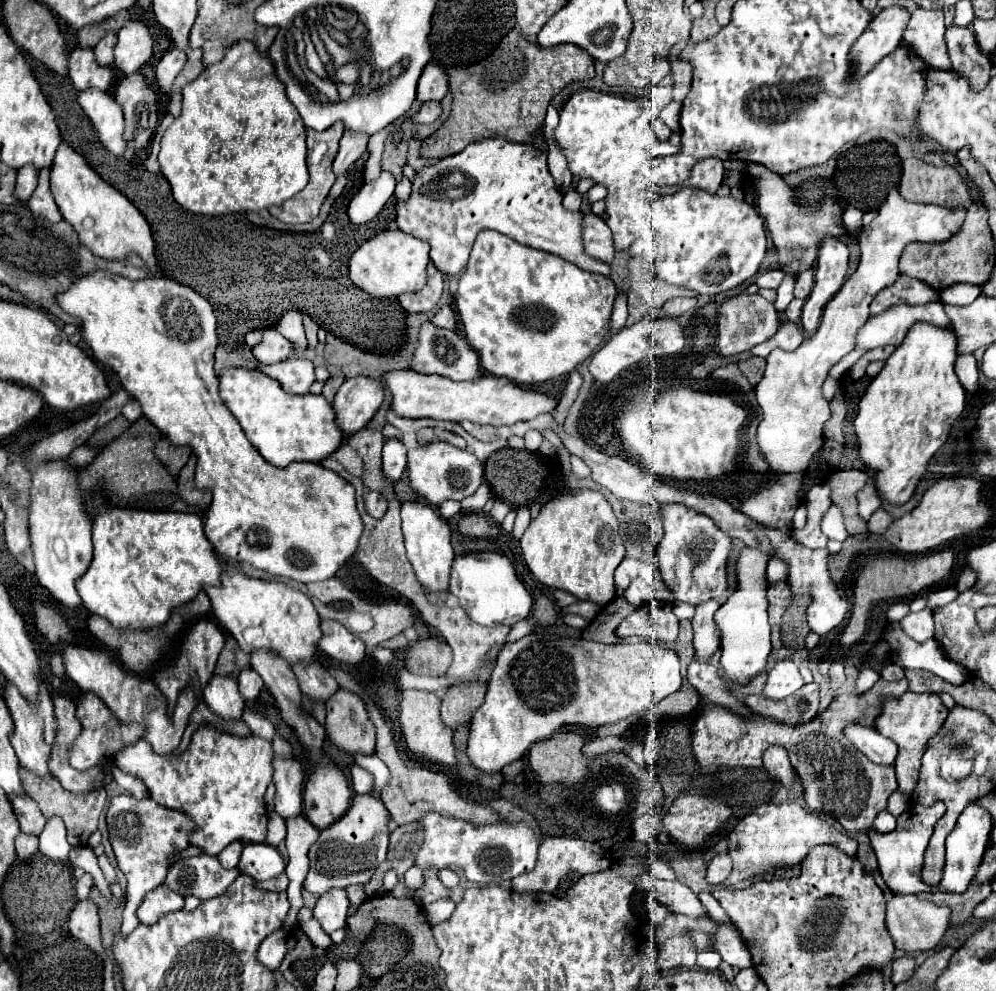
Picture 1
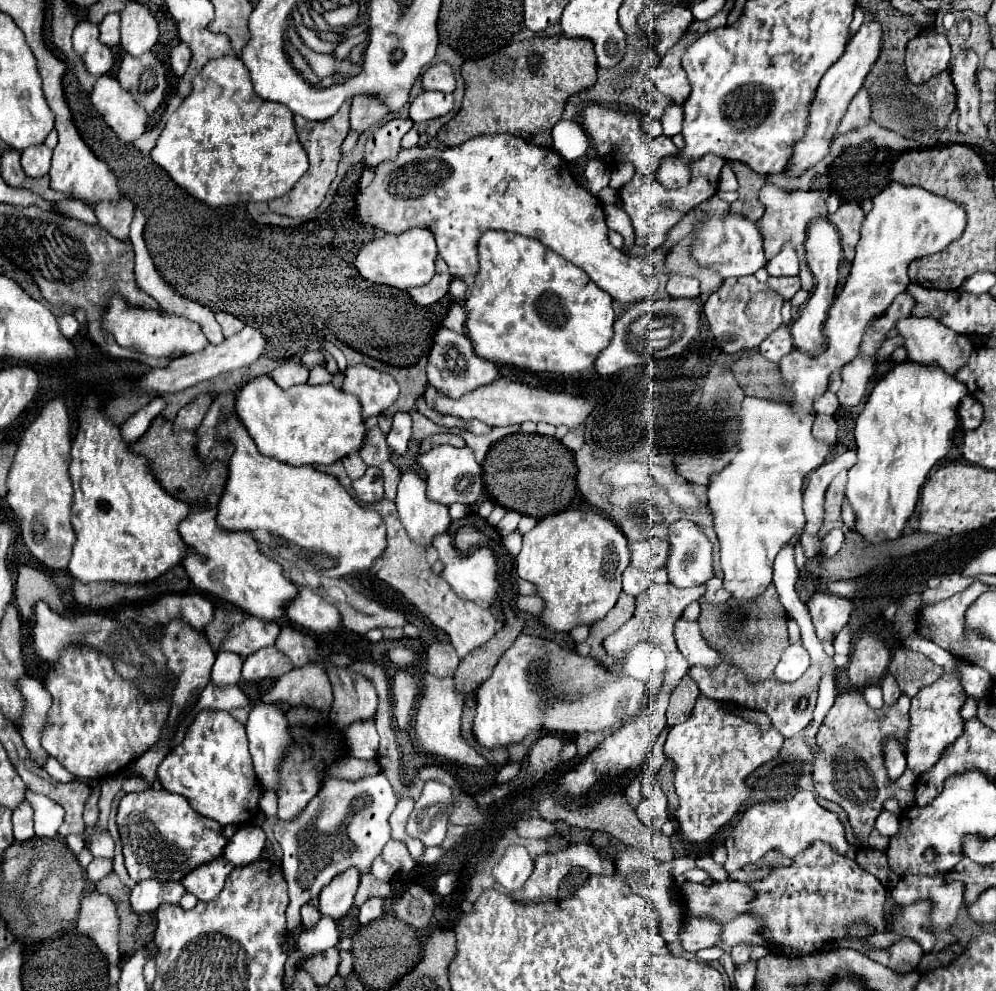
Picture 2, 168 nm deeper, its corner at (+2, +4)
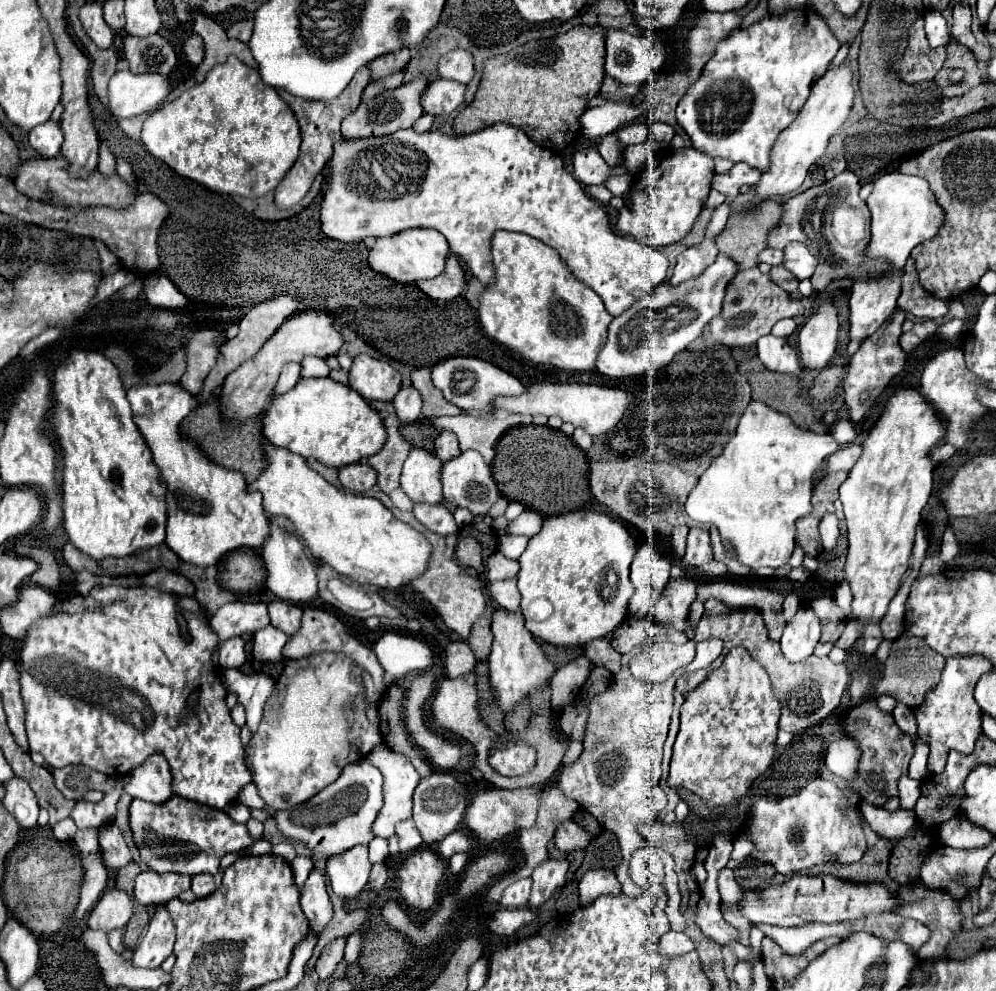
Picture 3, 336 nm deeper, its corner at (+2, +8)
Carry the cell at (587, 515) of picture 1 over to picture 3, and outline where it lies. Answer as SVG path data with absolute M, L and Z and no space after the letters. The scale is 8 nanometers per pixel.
M577 510L545 520L541 532L531 538L527 550L519 558L519 592L525 626L537 642L553 646L577 648L593 638L609 636L627 618L627 604L633 596L629 582L629 566L635 556L635 540L627 528L607 514Z

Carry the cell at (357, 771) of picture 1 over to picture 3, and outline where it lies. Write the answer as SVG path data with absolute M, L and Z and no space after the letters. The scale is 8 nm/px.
M223 670L221 682L227 692L235 692L239 696L239 704L243 704L247 710L247 726L251 732L255 732L261 722L265 702L274 690L275 681L260 672L245 676L239 670Z

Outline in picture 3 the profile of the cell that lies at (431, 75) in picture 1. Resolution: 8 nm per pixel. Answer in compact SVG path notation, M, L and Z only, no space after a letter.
M463 48L451 50L449 54L445 54L445 56L439 60L437 74L439 74L441 78L449 78L449 80L457 80L457 82L461 82L461 84L469 84L471 78L475 76L473 54L467 52L467 50L463 50Z

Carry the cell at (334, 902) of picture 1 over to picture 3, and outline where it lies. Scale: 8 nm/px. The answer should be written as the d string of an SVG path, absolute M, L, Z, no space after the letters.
M353 846L343 854L327 860L327 878L331 882L333 894L343 898L357 896L369 880L371 862L367 846Z

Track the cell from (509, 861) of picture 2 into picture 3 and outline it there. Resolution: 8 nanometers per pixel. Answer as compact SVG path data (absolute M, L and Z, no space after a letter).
M529 878L517 880L515 884L511 884L511 886L503 892L501 906L503 906L503 908L509 908L509 910L513 910L513 908L521 908L521 906L527 906L529 892L531 892L531 880L529 880Z

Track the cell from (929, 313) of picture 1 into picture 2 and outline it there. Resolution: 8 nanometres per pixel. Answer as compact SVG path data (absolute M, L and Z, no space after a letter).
M913 316L901 318L895 324L895 330L905 340L903 348L909 352L909 358L911 360L921 362L921 364L937 364L937 366L943 366L943 370L947 374L955 374L955 370L961 368L967 362L969 354L975 348L973 340L967 334L963 336L963 334L951 330L949 326L943 326L943 324L935 322L935 318L927 318L927 316L923 316L923 318L913 318Z

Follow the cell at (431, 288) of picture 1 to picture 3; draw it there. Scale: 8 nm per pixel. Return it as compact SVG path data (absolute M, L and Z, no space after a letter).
M455 256L447 258L447 268L445 268L445 272L441 276L437 276L435 280L417 282L417 286L427 296L431 296L435 300L455 300L455 298L463 296L465 284L467 284L465 270L461 268L461 264L459 264L459 260Z

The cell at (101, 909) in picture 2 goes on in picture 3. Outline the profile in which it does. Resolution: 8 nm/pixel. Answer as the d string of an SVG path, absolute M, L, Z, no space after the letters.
M109 888L103 892L99 902L89 914L87 926L93 930L111 932L115 928L125 928L133 914L133 900L125 890Z

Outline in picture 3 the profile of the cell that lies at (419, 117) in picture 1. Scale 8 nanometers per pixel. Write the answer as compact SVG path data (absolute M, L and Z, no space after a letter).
M435 78L427 92L423 94L423 110L425 114L433 116L447 116L451 114L463 100L465 100L465 84L455 80Z

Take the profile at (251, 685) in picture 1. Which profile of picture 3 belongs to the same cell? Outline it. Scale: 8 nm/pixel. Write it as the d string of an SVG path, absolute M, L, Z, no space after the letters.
M265 626L259 634L253 636L253 656L261 662L283 662L283 646L287 642L287 634L275 630L275 626Z

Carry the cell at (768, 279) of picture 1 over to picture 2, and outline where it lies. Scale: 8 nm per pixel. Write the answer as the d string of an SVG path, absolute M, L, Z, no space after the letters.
M783 246L783 250L767 264L769 276L797 276L799 260L791 246Z

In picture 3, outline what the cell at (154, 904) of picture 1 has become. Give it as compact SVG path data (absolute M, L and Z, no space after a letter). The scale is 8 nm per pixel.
M143 870L135 880L135 900L151 906L177 898L179 892L191 888L191 876L187 874L157 874L155 870Z

